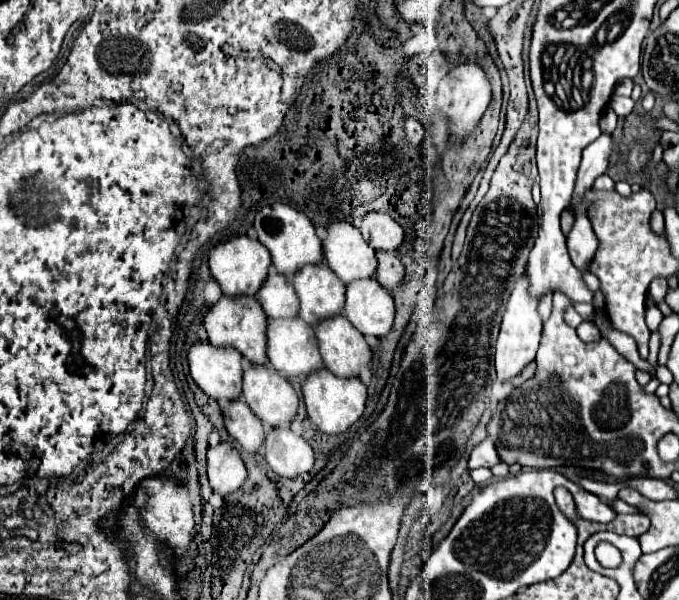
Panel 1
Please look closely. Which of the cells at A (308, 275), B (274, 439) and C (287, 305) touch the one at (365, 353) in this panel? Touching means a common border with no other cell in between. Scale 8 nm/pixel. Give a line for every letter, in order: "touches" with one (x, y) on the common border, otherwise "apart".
A: touches (328, 318)
B: apart
C: apart

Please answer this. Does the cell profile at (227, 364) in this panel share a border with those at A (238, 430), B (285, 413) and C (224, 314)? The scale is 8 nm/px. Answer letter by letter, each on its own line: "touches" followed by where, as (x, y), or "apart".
A: touches (229, 401)
B: touches (242, 385)
C: touches (226, 347)

